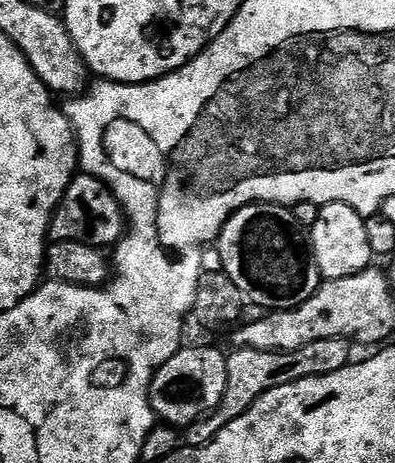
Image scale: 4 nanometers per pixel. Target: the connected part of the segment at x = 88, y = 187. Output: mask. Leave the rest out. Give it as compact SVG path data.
M78 174L67 186L59 206L53 211L49 223L49 240L59 242L83 242L92 248L109 250L125 235L127 221L125 209L115 194L99 178Z

